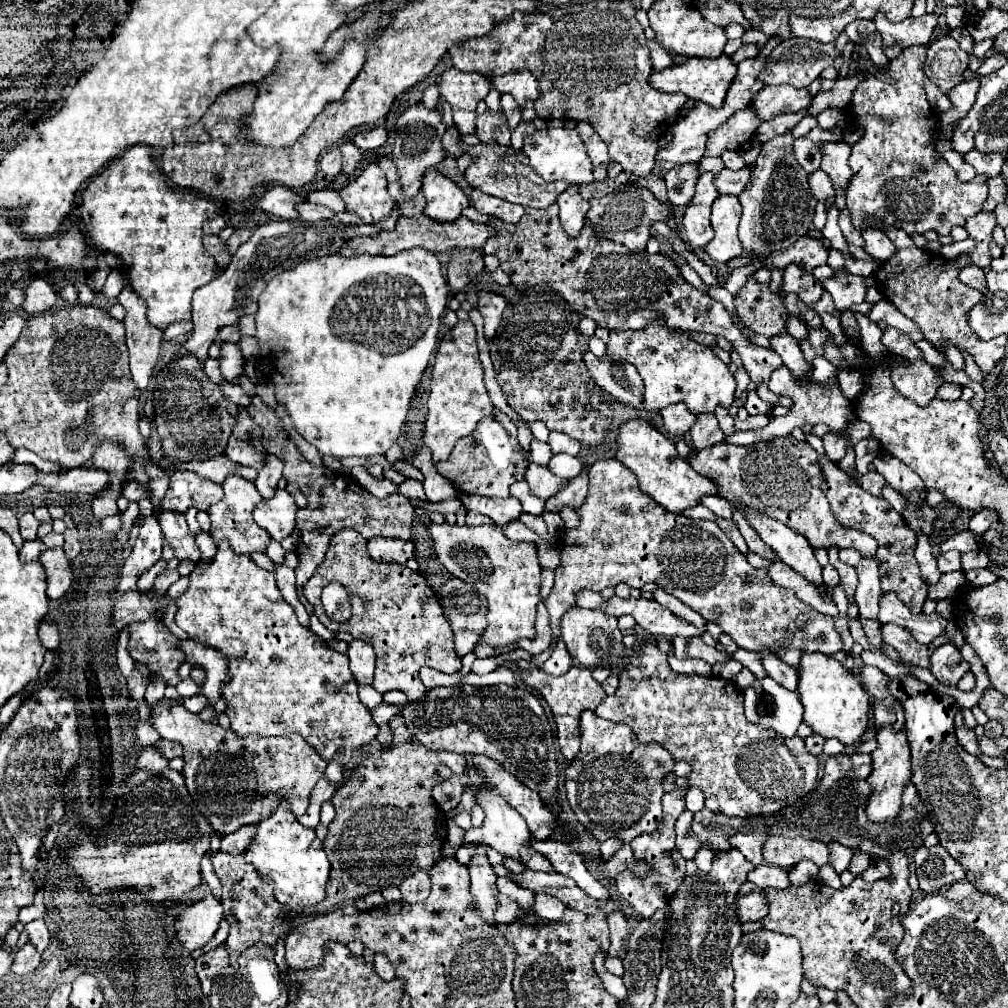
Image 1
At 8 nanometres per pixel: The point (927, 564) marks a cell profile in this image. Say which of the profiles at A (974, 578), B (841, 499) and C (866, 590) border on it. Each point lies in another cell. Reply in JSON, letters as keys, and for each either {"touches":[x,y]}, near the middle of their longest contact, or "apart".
{"A":"apart","B":{"touches":[918,563]},"C":"apart"}

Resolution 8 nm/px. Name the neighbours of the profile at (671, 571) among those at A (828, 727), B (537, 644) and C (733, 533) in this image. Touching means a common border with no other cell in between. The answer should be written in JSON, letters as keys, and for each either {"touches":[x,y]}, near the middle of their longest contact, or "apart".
{"A":{"touches":[812,652]},"B":{"touches":[548,619]},"C":{"touches":[730,539]}}

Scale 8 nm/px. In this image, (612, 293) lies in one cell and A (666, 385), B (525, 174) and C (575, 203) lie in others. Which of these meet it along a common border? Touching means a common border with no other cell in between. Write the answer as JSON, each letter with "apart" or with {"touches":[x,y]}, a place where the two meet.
{"A":{"touches":[646,325]},"B":{"touches":[540,207]},"C":{"touches":[562,225]}}

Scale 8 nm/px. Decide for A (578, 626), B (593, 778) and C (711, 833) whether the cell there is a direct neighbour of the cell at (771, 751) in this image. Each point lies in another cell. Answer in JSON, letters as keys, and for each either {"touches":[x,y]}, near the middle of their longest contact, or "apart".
{"A":{"touches":[625,662]},"B":{"touches":[634,735]},"C":{"touches":[729,816]}}

